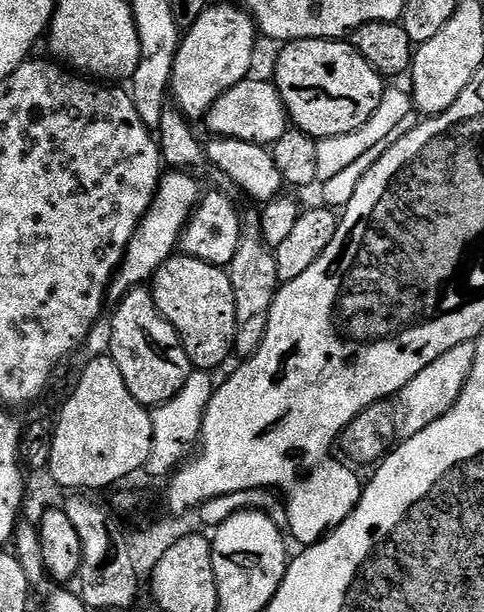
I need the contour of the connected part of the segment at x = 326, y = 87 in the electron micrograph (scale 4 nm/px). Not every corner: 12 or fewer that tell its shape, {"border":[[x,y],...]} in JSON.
{"border":[[346,40],[281,45],[272,82],[315,140],[352,134],[384,77]]}

